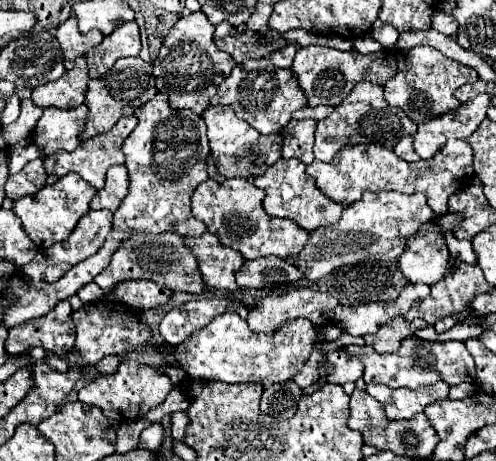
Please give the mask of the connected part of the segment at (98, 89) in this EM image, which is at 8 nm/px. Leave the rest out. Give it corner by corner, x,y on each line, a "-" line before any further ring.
140,57
120,59
118,63
114,63
114,67
108,73
104,73
98,79
90,79
84,99
88,107
88,117
84,123
84,131
80,133
80,141
106,133
118,119
134,115
134,111
140,105
144,105
156,95
156,89
146,89
146,87
154,87
154,75
152,75
152,65
142,61

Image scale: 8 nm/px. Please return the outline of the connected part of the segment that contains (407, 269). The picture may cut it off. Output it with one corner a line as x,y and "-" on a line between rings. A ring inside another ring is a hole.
424,223
416,235
406,241
398,265
410,283
438,283
448,267
448,247
442,229
434,223

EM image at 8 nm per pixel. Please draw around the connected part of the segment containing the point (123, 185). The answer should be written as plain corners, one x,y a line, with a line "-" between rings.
114,165
108,169
106,185
104,189
98,191
98,195
92,199
90,207
92,209
106,209
106,211
116,211
116,207
122,203
128,191
128,171
124,165

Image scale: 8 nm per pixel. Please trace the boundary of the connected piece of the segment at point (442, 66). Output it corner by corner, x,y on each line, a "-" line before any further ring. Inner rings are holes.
428,45
396,51
396,61
398,61
398,69
396,69
396,75
384,85
384,97
394,107
400,107
402,111
406,111
414,123
422,123
428,115
440,115
444,111
456,109
460,101
454,99
454,91
464,83
478,81
478,73
472,67
460,65
440,55
440,51

